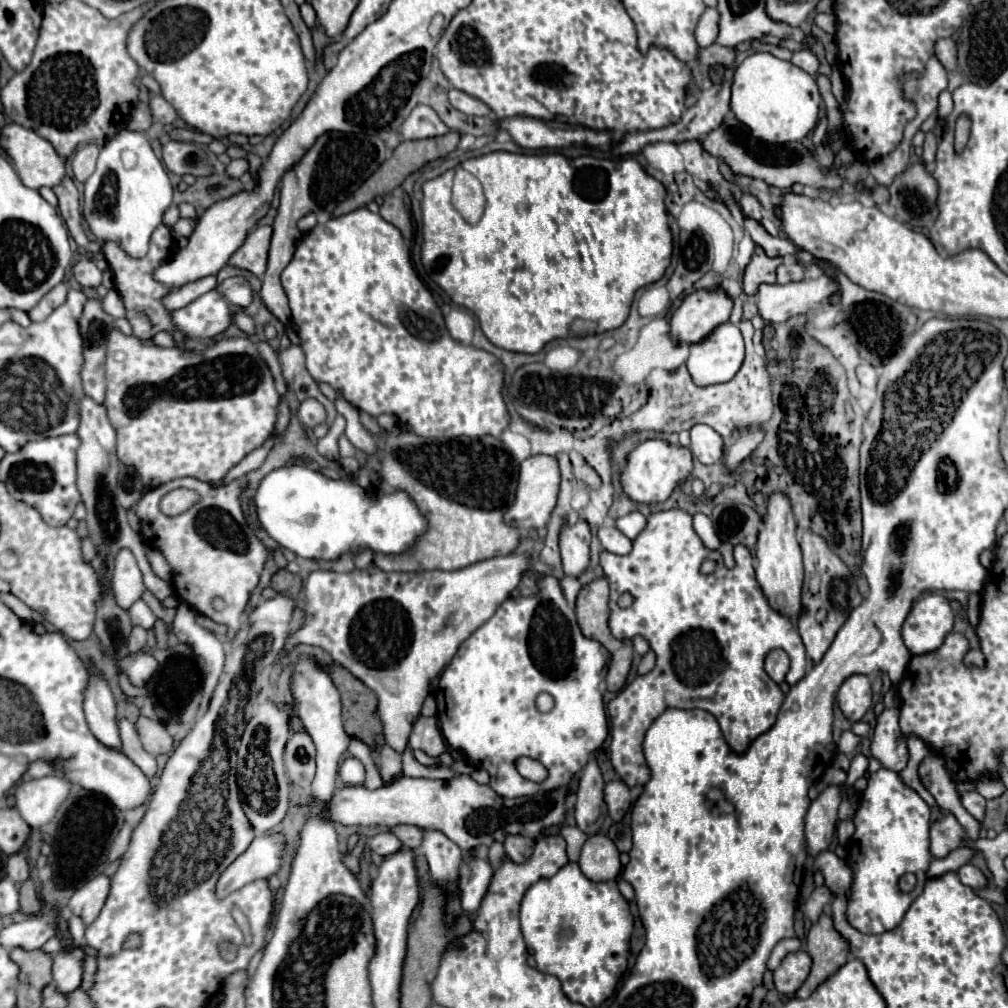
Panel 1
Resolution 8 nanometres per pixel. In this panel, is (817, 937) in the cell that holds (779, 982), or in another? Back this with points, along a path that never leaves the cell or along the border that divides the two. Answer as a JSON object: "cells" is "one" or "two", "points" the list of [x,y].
{"cells":"two","points":[[794,996],[809,976],[813,964],[812,957],[805,948]]}

